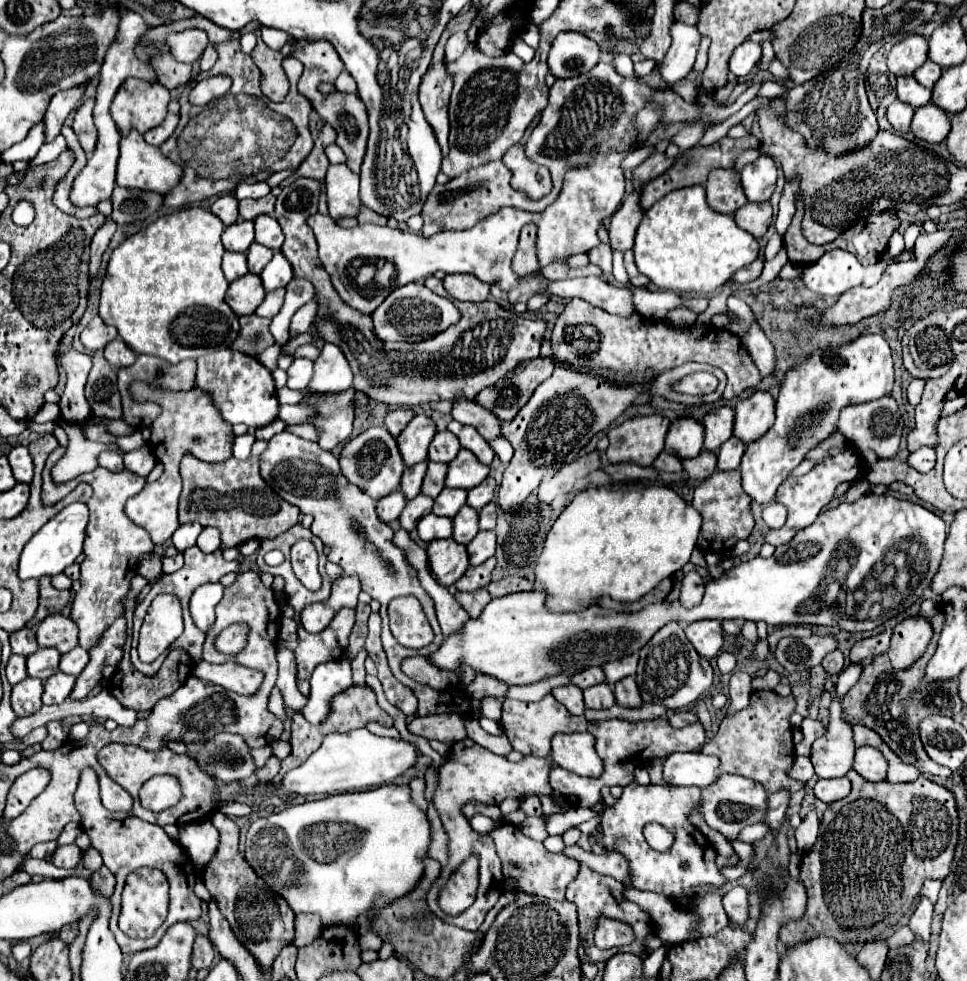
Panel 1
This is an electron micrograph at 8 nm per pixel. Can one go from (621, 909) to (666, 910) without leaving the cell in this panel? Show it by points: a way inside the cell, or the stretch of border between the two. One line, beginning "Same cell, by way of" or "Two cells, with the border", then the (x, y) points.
Two cells, with the border (624, 887), (622, 895), (624, 895), (625, 900), (637, 903), (645, 912), (650, 914), (656, 926), (656, 935)

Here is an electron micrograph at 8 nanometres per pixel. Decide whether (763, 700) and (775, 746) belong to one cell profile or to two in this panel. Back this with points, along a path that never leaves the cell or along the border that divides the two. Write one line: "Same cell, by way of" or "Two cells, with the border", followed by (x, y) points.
Same cell, by way of (766, 723)

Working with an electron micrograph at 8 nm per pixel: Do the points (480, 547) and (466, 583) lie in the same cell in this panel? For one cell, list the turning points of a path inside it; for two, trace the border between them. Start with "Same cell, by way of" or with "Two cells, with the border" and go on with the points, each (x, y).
Two cells, with the border (470, 565), (474, 567), (480, 566), (481, 564), (483, 564), (483, 562), (488, 561), (489, 558), (494, 557)

